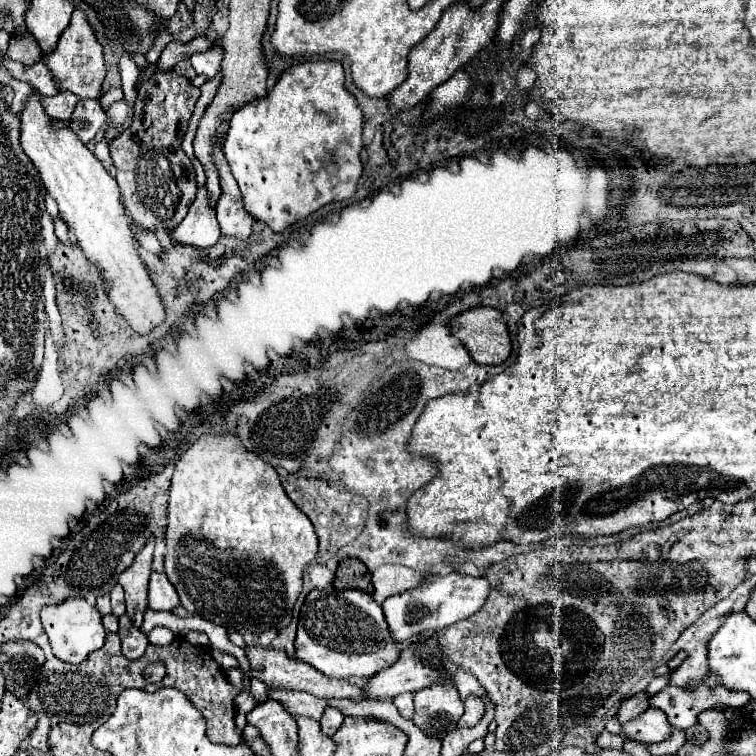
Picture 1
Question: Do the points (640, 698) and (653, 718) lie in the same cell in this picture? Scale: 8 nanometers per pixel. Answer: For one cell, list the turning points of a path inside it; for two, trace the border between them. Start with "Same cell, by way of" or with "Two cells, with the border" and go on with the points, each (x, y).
Two cells, with the border (622, 726), (625, 726), (630, 720), (637, 719), (637, 717), (641, 715), (641, 713), (644, 713), (650, 706)

